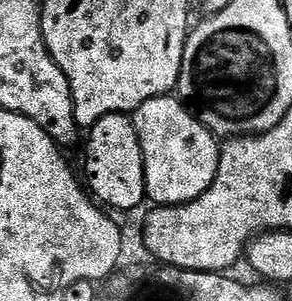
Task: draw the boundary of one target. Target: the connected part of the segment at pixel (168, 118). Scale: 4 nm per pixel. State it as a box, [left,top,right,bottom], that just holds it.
[140,96,223,206]

